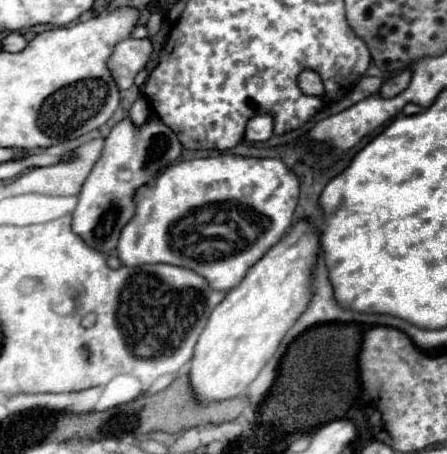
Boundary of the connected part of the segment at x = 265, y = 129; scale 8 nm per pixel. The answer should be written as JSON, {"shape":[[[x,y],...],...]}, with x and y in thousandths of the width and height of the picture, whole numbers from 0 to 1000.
{"shape":[[[570,251],[553,269],[548,304],[566,313],[593,313],[611,300],[611,251]]]}

